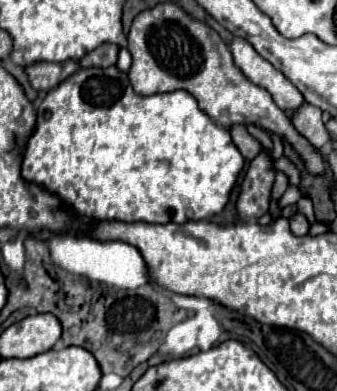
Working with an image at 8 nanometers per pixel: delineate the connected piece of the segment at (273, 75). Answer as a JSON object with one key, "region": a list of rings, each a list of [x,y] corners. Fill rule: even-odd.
{"region":[[[234,37],[230,51],[236,67],[246,75],[246,79],[258,87],[264,87],[282,111],[298,109],[304,103],[300,91],[278,69],[274,69],[266,59],[262,59],[248,41]]]}

